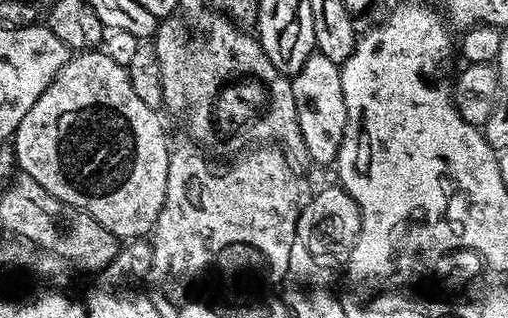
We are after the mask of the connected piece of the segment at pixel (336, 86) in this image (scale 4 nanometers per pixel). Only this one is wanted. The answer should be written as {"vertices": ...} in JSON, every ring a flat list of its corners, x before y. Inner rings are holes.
{"vertices":[[312,54,308,61,304,61,304,69,290,79,290,88,296,101,300,143,306,146,307,157,314,163,333,164,340,153,340,141,344,137,346,124,341,66,328,61,328,57]]}

